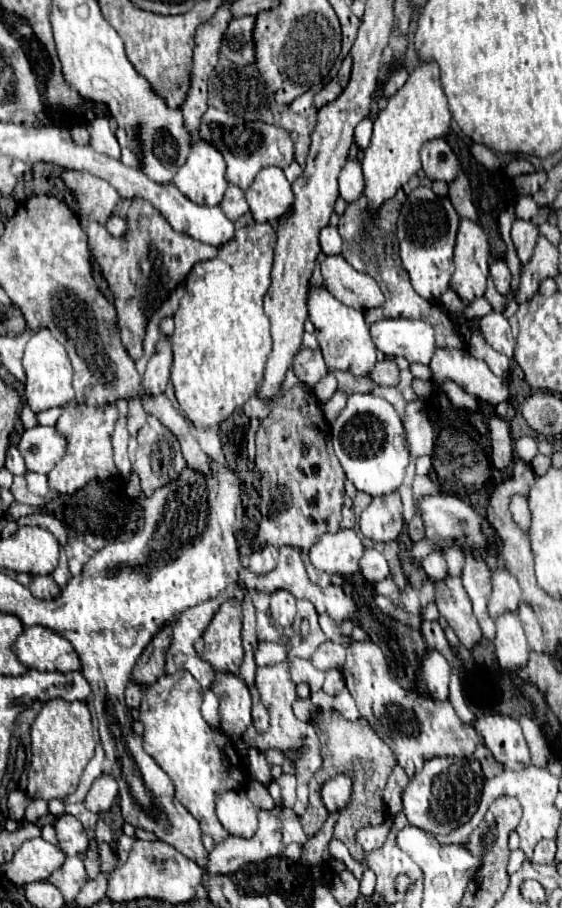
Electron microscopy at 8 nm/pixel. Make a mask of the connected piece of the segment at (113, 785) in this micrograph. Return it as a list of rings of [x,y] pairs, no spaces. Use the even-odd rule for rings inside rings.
[[[102,773],[92,783],[92,789],[88,791],[84,805],[92,813],[102,813],[102,811],[108,811],[114,805],[116,797],[118,797],[118,783],[116,783],[114,775],[112,773]]]

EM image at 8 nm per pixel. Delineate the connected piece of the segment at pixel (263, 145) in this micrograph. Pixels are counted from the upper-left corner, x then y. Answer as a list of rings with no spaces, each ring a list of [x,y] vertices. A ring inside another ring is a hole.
[[[208,107],[208,111],[202,115],[198,139],[214,145],[224,155],[226,181],[232,185],[238,185],[240,189],[248,189],[260,169],[268,165],[286,167],[294,161],[294,141],[284,129],[268,123],[246,123],[214,107]]]

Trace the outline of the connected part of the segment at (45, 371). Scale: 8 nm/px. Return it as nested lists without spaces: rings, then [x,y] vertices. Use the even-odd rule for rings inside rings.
[[[40,329],[34,333],[26,345],[26,353],[22,359],[24,371],[26,371],[26,403],[34,413],[40,413],[44,409],[52,407],[64,407],[66,403],[74,401],[74,389],[72,389],[72,365],[68,359],[66,349],[52,337],[48,329]]]

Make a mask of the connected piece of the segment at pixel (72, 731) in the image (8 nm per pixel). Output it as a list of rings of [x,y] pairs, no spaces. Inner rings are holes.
[[[46,701],[32,723],[32,761],[28,771],[27,794],[32,799],[64,799],[78,787],[86,763],[94,757],[94,735],[90,711],[84,701]]]

